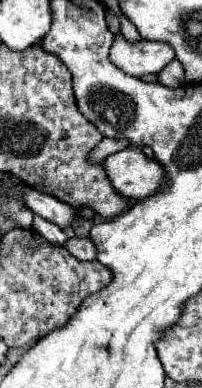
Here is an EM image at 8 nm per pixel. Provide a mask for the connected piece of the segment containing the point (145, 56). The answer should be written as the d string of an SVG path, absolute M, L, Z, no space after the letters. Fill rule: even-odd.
M123 33L115 35L111 45L111 61L125 73L133 77L143 77L151 73L159 73L169 61L175 59L173 49L167 43L159 41L127 41Z

